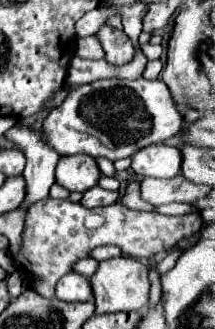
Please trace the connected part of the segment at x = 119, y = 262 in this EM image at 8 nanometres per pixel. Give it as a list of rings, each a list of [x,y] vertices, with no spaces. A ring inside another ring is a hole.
[[[113,257],[99,263],[97,271],[89,277],[95,299],[95,313],[115,313],[115,311],[139,311],[149,301],[149,267],[133,257]]]

